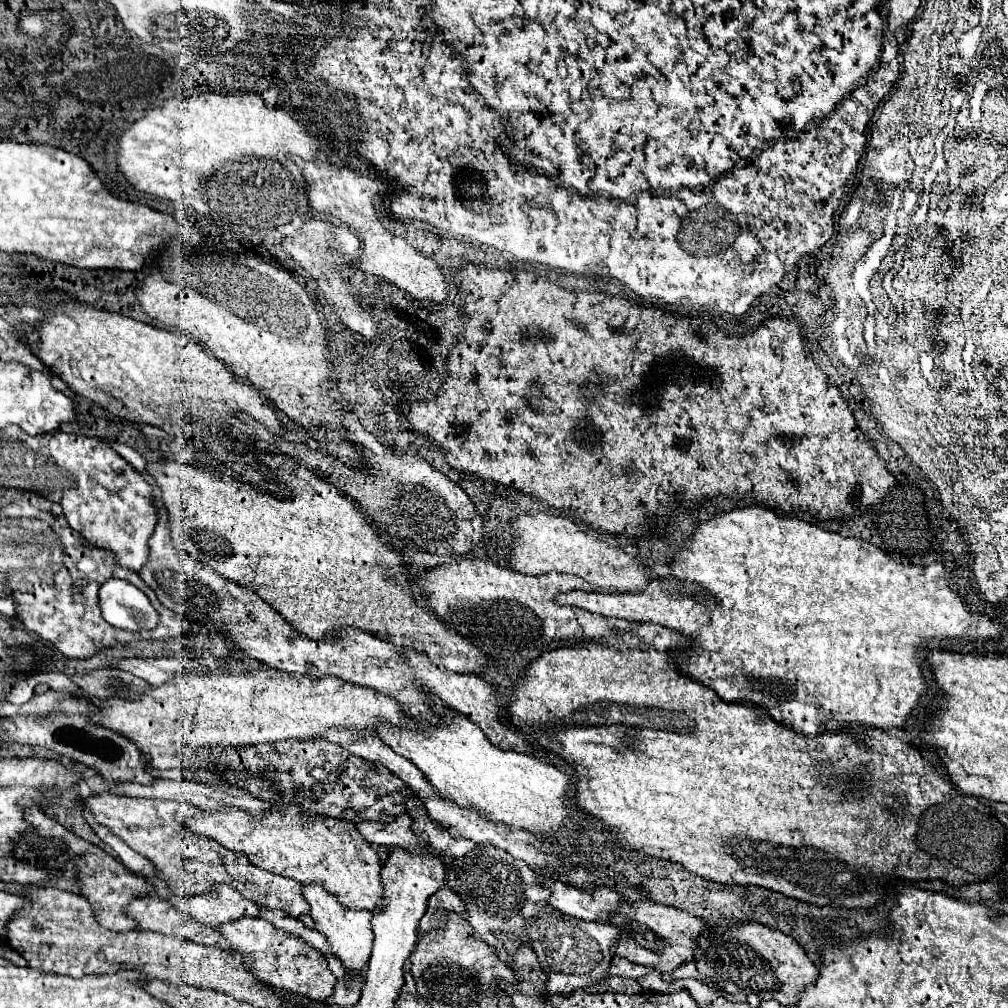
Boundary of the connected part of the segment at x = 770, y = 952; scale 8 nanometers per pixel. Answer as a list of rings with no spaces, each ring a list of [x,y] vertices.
[[[724,919],[718,925],[708,925],[696,941],[694,965],[702,981],[728,995],[758,995],[760,999],[774,999],[786,1007],[794,1007],[798,993],[818,979],[818,969],[804,949],[790,935],[762,923]]]

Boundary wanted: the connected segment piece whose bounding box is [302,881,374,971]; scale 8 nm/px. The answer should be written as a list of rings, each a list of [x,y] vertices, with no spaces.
[[[312,881],[312,883],[302,883],[302,895],[306,899],[306,903],[310,905],[310,915],[314,919],[314,929],[324,933],[328,937],[328,943],[332,947],[332,951],[338,955],[338,959],[342,961],[342,965],[346,969],[352,971],[360,971],[366,967],[368,959],[370,959],[370,951],[372,951],[372,913],[370,911],[354,911],[354,909],[346,909],[344,905],[340,905],[340,901],[328,893],[322,883]]]

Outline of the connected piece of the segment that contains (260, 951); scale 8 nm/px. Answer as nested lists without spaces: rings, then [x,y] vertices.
[[[258,917],[238,919],[234,923],[218,927],[218,931],[224,937],[228,935],[226,939],[228,939],[230,951],[244,955],[246,969],[276,989],[282,989],[284,987],[282,981],[286,979],[286,987],[290,985],[290,993],[294,993],[298,989],[296,987],[298,981],[310,981],[310,979],[318,977],[322,971],[330,971],[326,957],[318,949],[308,945],[304,939],[300,939],[292,933],[288,935],[286,931],[280,931],[274,925],[270,925]]]

